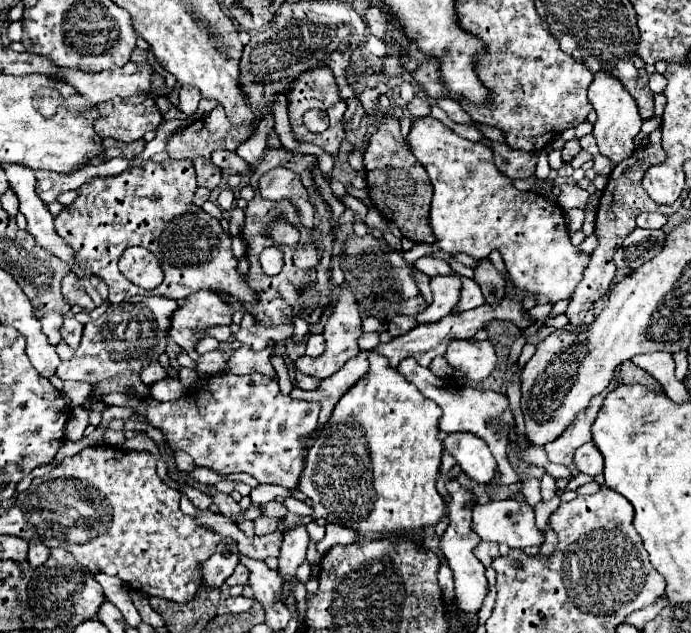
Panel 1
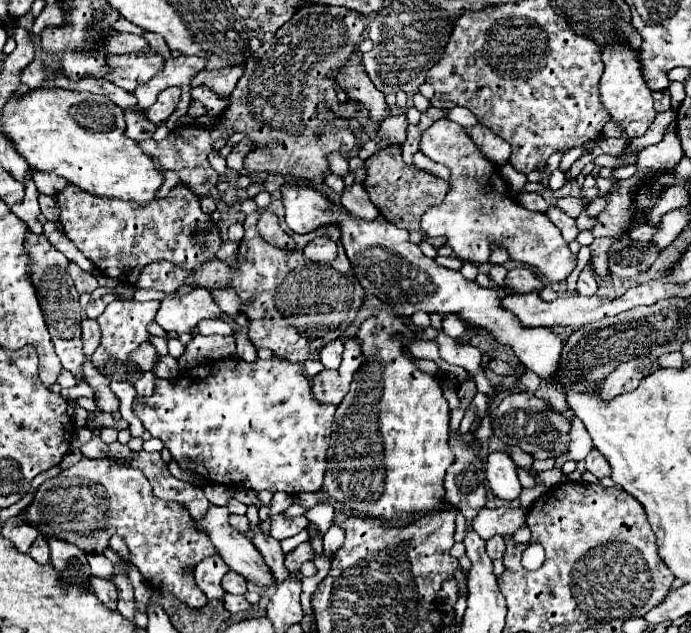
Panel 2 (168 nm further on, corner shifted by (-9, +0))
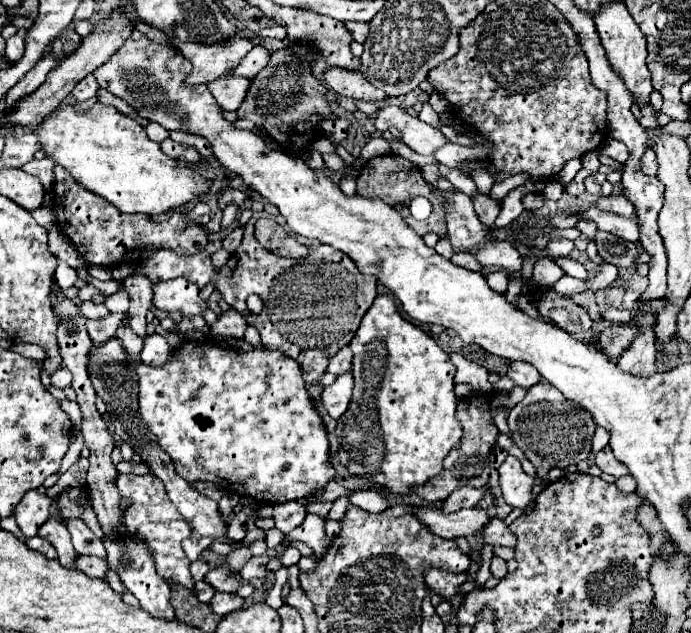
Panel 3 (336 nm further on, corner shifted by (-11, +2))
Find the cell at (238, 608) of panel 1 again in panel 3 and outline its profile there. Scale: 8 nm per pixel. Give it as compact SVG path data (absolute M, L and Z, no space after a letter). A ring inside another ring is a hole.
M216 591L212 601L210 601L212 611L218 613L218 615L228 615L228 613L240 609L242 605L244 605L244 599L238 597L236 593L220 593L220 591Z

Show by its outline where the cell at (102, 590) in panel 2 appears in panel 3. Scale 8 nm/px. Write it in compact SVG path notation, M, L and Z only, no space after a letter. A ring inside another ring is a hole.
M78 557L74 567L78 567L88 577L98 577L98 579L104 579L104 581L106 581L106 573L110 569L104 559L96 559L96 557Z

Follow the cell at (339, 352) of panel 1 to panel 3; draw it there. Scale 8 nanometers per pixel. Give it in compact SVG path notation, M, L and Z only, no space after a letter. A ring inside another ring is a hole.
M348 371L348 373L342 373L340 377L336 377L336 381L322 391L322 403L332 419L338 419L348 409L348 403L352 397L352 387L354 387L352 371Z

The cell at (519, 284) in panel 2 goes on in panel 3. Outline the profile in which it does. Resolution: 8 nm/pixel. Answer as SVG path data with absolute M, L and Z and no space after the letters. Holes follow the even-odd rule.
M538 259L534 263L534 271L532 271L532 283L536 287L552 287L560 277L564 275L564 271L550 259Z

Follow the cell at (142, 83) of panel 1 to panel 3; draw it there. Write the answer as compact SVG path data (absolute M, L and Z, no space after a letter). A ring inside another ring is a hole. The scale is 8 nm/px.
M232 37L222 45L202 45L190 41L180 43L178 51L192 63L192 73L184 81L188 85L214 81L234 69L252 47L252 41L246 37Z

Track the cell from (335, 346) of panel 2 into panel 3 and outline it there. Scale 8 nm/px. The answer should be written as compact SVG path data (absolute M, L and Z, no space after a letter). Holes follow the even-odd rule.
M340 347L340 351L334 357L330 357L328 371L334 375L340 375L350 369L352 369L352 351L350 351L350 347Z

